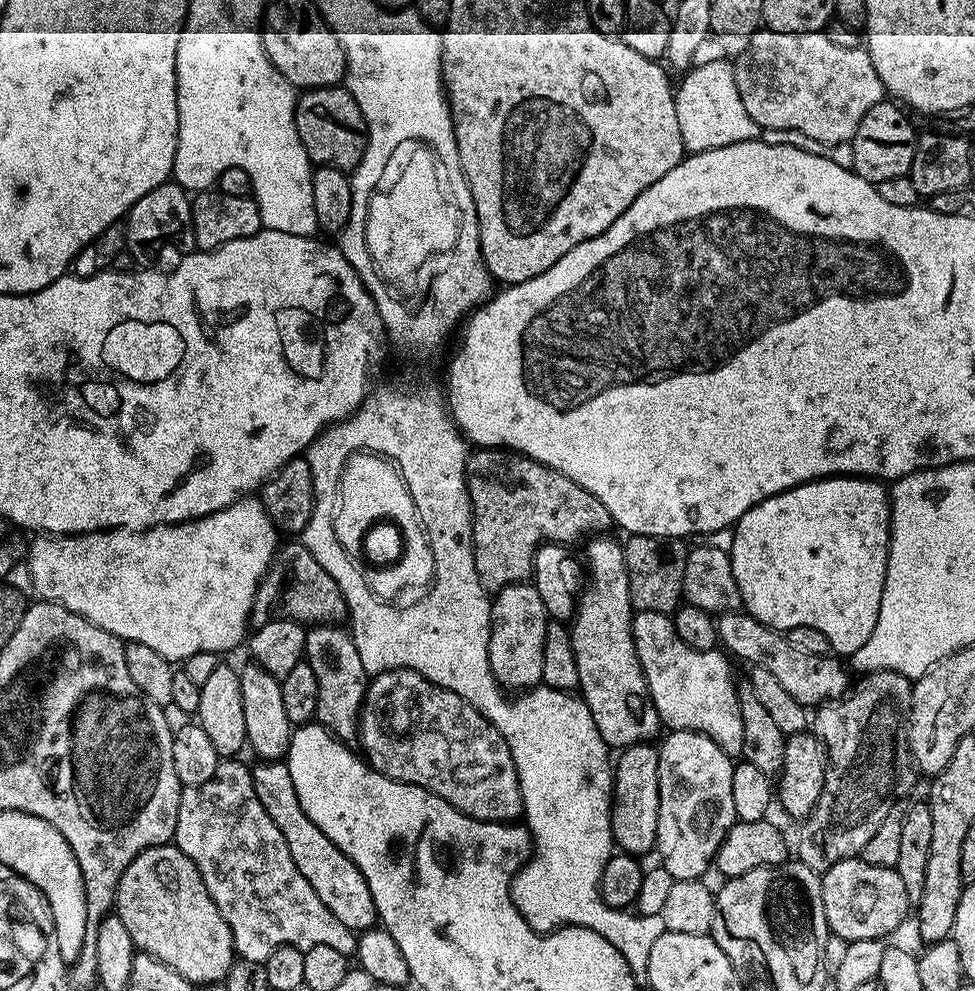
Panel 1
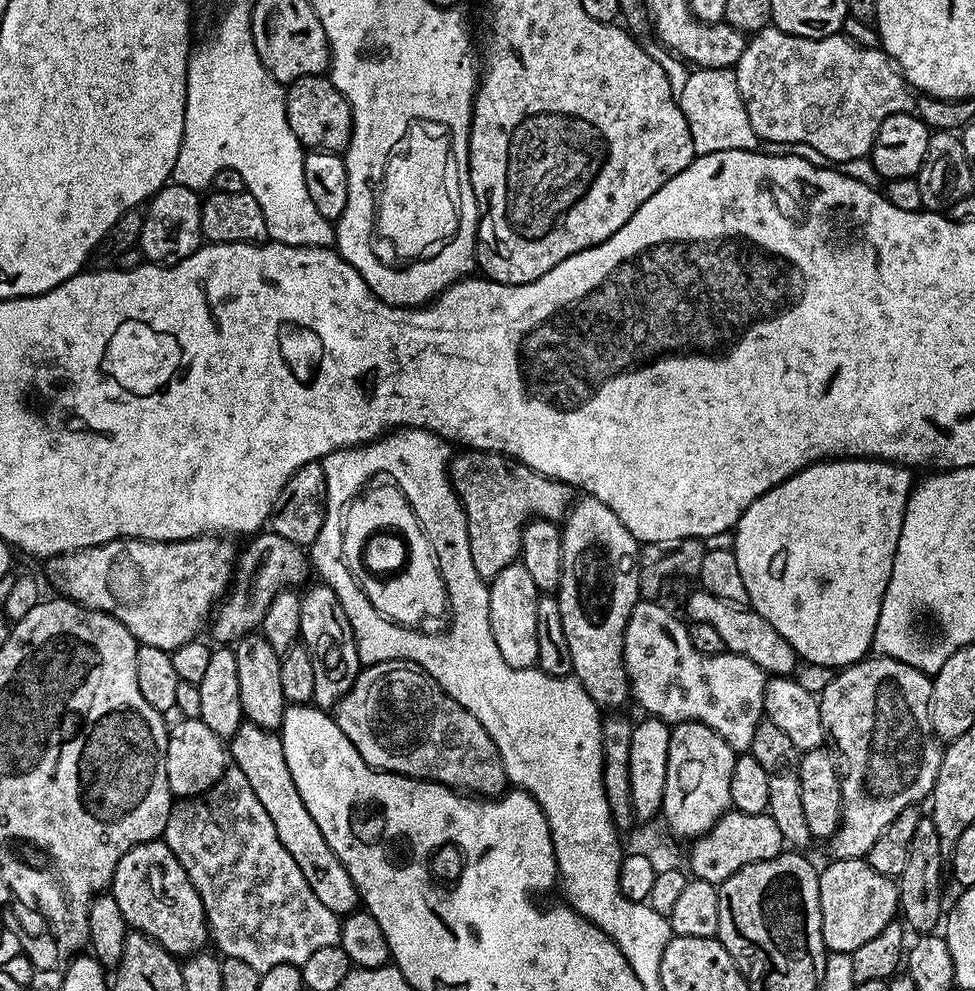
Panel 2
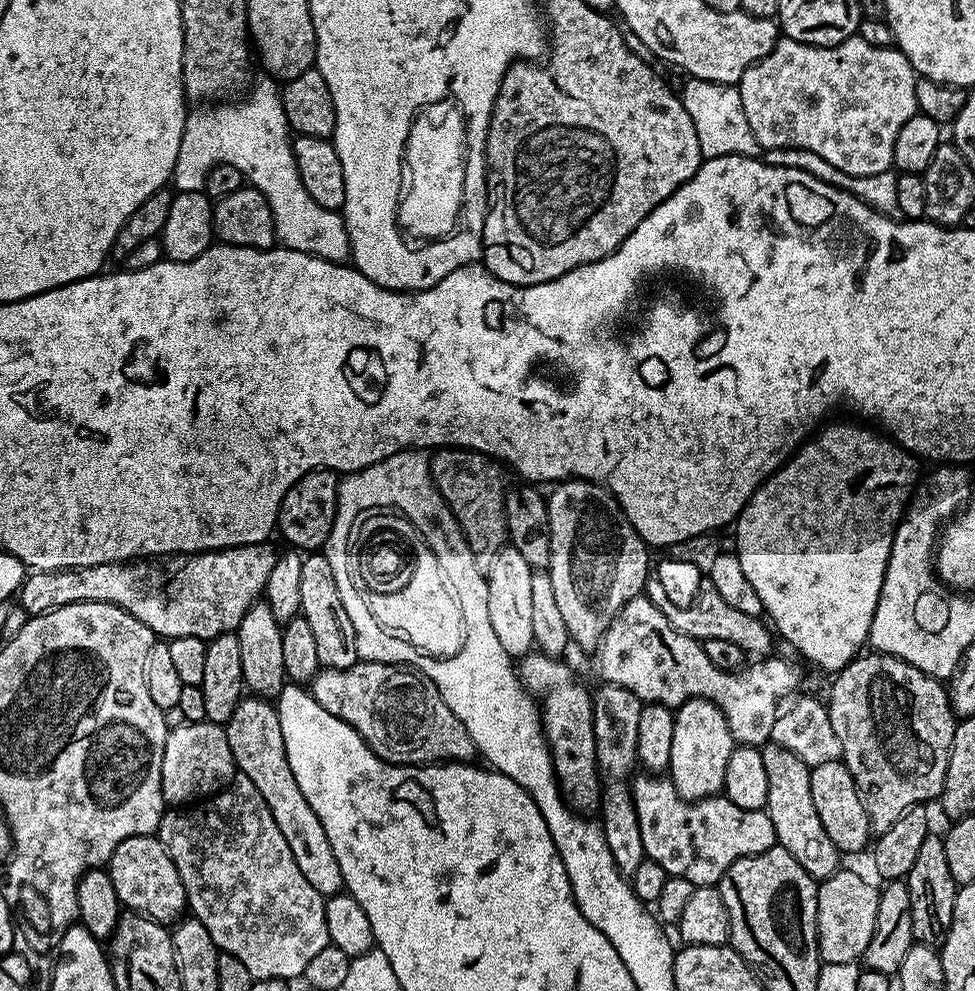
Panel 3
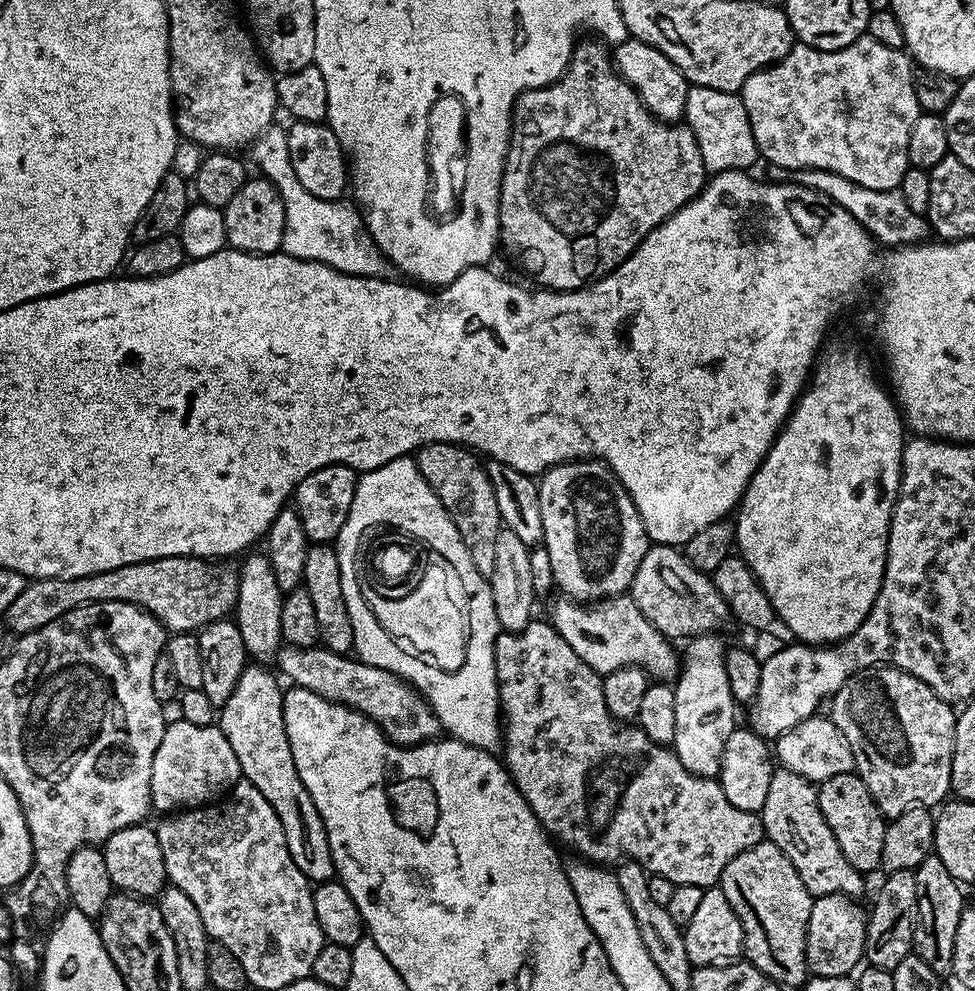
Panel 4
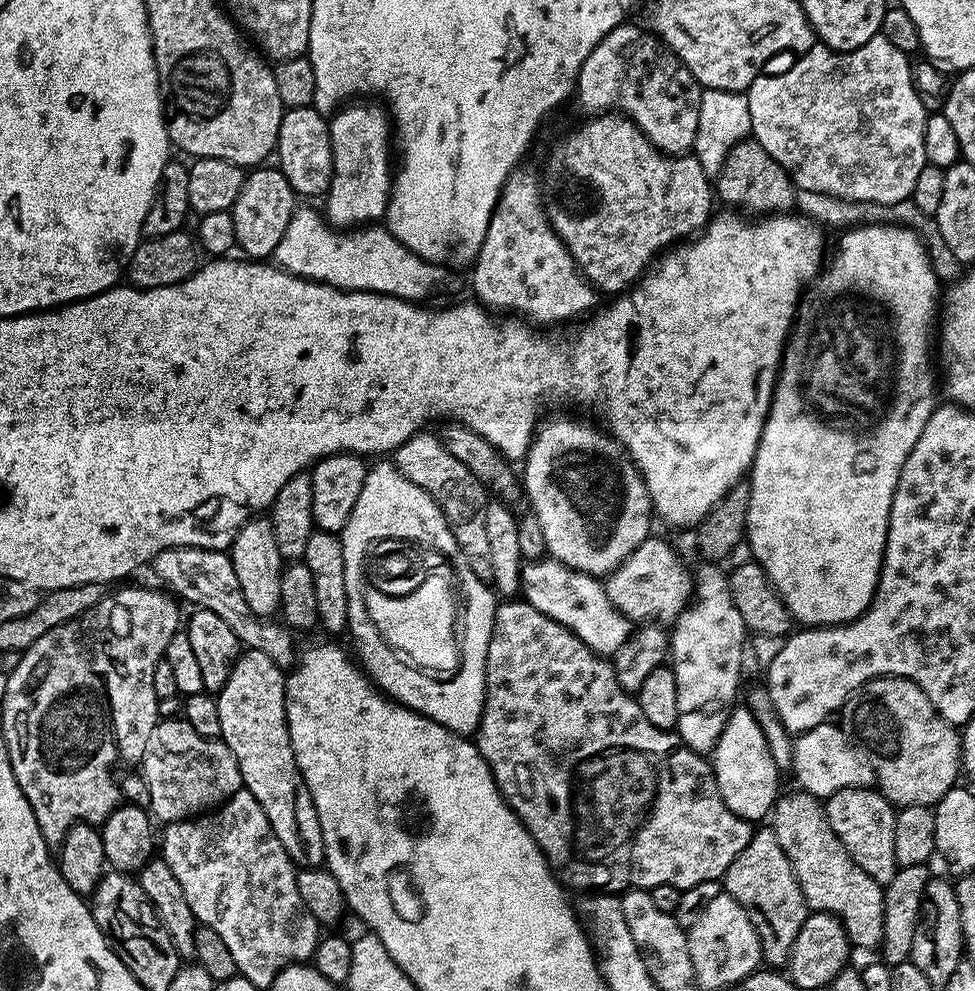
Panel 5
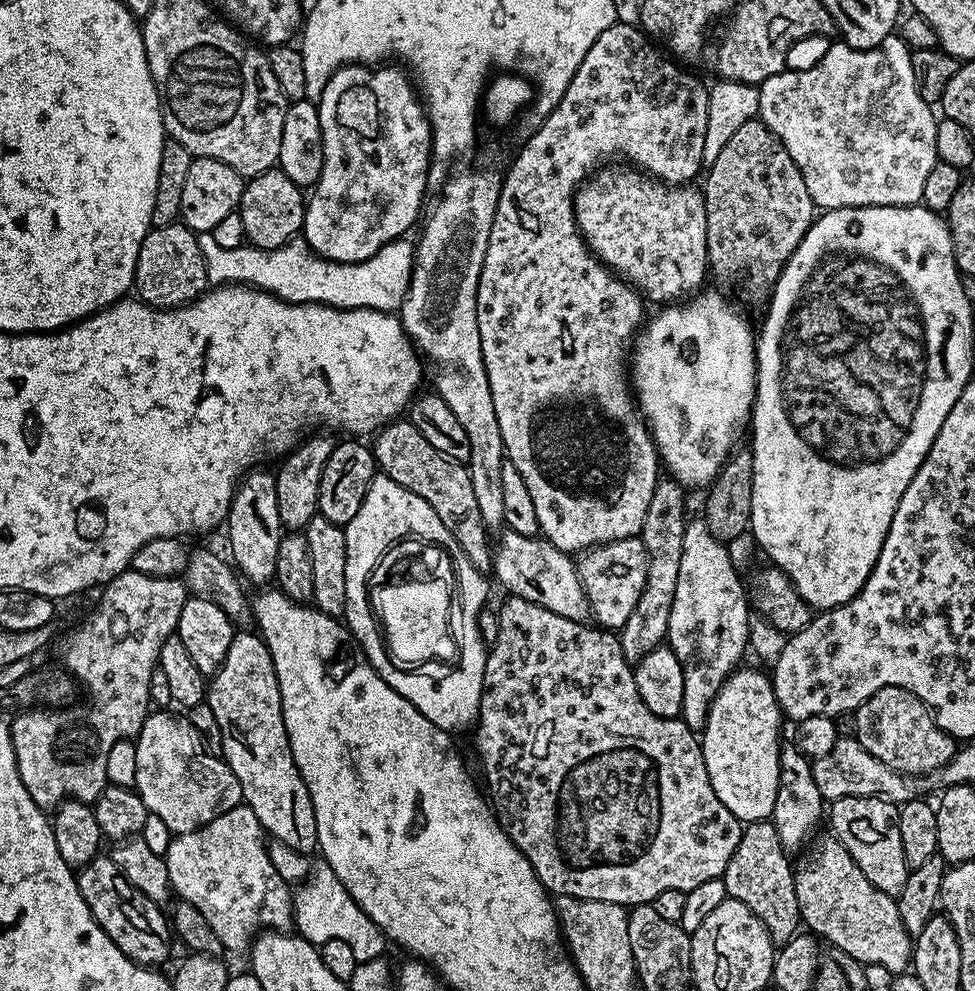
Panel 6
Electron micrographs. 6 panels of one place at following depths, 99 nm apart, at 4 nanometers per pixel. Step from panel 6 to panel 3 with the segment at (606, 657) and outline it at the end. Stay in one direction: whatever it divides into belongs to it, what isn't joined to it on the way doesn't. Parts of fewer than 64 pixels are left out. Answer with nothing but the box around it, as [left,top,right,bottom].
[518,651,777,886]

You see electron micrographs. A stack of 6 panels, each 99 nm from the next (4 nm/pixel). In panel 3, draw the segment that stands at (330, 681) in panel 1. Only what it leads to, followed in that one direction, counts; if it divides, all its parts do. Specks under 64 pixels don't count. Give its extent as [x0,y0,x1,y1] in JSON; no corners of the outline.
[298,551,358,668]

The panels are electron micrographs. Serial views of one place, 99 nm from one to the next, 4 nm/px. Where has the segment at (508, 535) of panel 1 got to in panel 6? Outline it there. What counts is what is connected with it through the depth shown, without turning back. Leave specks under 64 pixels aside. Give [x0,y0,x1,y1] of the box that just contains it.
[371,418,494,573]

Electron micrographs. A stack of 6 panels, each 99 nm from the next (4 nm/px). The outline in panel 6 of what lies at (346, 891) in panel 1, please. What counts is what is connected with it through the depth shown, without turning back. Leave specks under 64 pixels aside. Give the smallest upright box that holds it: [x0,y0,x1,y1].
[206,630,317,854]

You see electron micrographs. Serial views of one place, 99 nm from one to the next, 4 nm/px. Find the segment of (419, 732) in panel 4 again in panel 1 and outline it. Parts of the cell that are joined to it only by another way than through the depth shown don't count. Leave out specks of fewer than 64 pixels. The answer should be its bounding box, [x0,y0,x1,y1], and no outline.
[358,668,524,824]

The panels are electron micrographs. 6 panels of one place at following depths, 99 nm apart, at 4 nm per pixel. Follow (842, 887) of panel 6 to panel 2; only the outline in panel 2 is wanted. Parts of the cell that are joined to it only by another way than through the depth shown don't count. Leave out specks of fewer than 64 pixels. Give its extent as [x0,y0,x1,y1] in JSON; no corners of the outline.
[750,718,813,850]

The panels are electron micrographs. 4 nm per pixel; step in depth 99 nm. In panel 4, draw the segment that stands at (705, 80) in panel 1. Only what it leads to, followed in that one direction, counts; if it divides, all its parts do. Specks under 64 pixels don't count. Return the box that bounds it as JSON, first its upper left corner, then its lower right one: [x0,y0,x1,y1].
[684,85,760,173]

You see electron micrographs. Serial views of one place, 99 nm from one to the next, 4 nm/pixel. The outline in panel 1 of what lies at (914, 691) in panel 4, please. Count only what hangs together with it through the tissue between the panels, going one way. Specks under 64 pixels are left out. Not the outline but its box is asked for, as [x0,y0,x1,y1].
[798,672,918,874]

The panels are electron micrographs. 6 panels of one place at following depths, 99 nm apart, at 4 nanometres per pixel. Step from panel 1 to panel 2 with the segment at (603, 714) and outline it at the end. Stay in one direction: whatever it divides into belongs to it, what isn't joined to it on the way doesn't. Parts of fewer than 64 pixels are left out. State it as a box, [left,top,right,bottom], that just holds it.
[558,495,641,710]

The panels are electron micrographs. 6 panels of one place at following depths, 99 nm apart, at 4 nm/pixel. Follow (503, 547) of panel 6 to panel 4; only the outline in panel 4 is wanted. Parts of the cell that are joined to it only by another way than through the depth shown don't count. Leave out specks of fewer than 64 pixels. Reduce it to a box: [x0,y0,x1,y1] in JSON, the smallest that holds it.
[550,595,682,682]

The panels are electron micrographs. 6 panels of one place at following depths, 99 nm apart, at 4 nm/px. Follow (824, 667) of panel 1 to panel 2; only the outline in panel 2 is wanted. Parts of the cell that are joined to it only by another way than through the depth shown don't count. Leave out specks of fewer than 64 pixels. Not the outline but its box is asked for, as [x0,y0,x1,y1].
[688,590,798,676]

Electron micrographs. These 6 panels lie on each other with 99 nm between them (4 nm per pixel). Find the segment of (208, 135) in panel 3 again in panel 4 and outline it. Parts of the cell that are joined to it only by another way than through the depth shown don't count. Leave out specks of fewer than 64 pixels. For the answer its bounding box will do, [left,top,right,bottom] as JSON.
[250,126,394,277]

